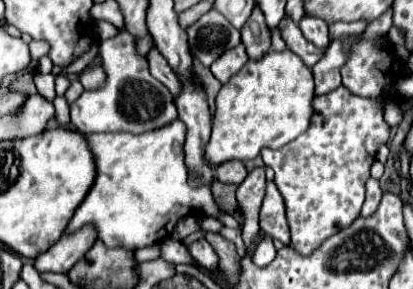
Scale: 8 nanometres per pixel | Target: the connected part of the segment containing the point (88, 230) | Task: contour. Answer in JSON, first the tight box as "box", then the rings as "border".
{"box":[35,225,97,273],"border":[[[93,225],[81,227],[73,233],[65,233],[53,247],[35,259],[37,271],[67,273],[97,241],[97,229]]]}

